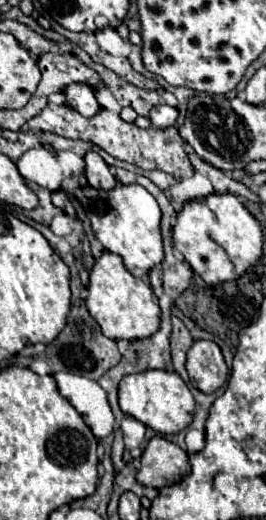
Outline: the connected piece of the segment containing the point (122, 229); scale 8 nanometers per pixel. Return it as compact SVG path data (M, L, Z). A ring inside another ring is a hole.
M117 183L111 191L103 191L103 189L93 189L91 185L83 185L77 199L91 221L95 237L101 241L105 251L119 255L123 259L123 265L135 277L145 277L153 265L163 261L165 253L159 229L161 209L155 197L145 187L135 183L133 185Z

